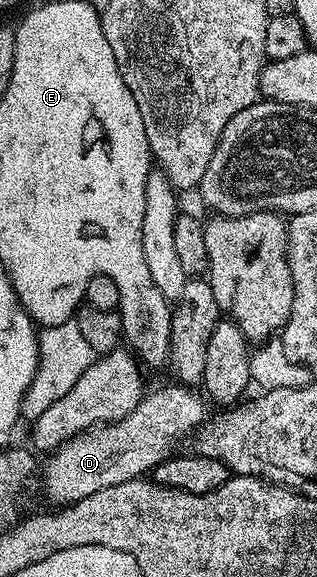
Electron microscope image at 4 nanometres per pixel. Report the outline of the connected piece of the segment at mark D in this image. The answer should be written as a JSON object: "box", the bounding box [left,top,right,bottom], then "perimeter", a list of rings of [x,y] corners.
{"box":[41,386,204,506],"perimeter":[[[187,386],[175,388],[159,388],[156,392],[148,391],[141,403],[125,418],[112,424],[104,424],[89,432],[82,432],[55,449],[41,464],[41,492],[52,500],[52,505],[66,506],[81,498],[89,498],[89,494],[97,494],[97,490],[109,490],[109,486],[121,486],[121,482],[129,482],[146,477],[162,460],[176,451],[175,443],[192,435],[204,423],[203,400],[198,391]]]}

